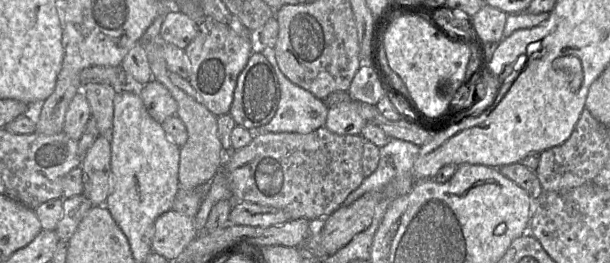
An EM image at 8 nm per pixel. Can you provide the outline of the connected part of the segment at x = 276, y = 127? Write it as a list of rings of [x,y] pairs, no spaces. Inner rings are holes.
[[[272,47],[261,48],[261,53],[274,68],[280,85],[280,100],[271,121],[256,130],[254,134],[300,133],[307,134],[325,125],[328,106],[312,93],[292,83],[280,70]],[[287,112],[293,113],[288,117]]]

